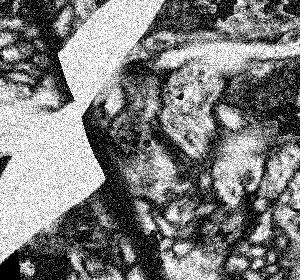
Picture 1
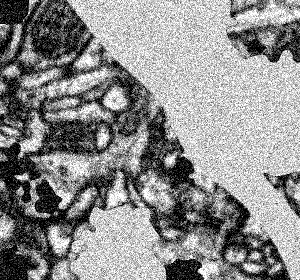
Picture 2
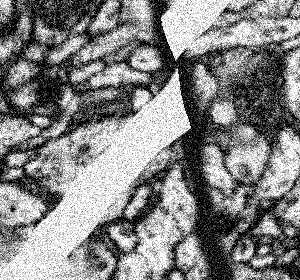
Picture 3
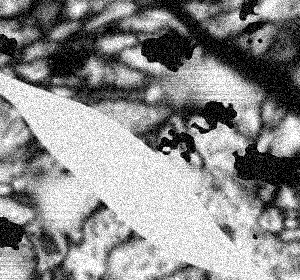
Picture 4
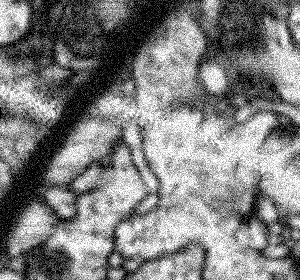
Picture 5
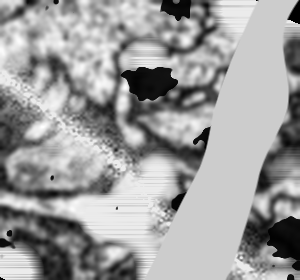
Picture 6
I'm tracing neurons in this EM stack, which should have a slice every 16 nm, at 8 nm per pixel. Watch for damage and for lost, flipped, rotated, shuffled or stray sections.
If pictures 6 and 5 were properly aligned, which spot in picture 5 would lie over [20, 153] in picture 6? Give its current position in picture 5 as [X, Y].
[197, 43]

